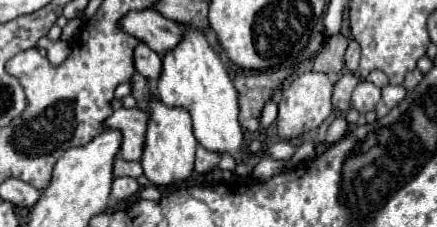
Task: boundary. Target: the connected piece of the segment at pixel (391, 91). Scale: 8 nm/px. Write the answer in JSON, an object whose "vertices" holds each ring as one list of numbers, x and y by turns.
{"vertices":[[392,84,384,86,382,88,382,98,380,98,378,106,376,106,376,116,384,118,396,104,400,104,400,100,404,100,404,96,406,96,404,86,392,86]]}

